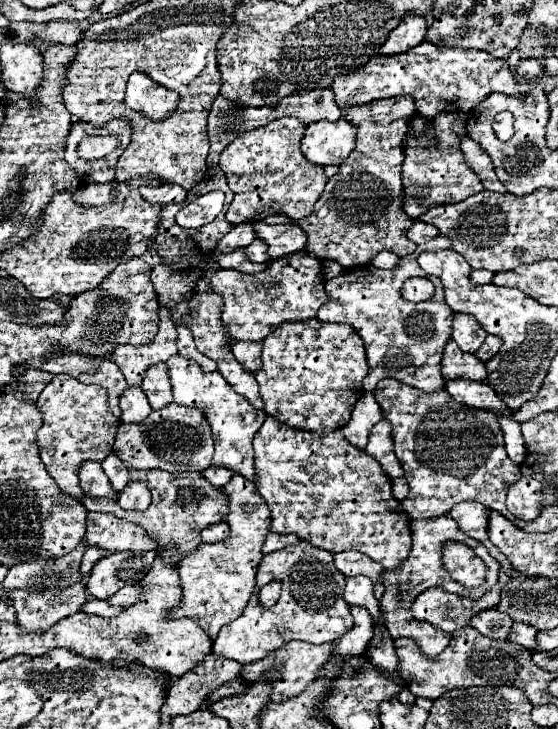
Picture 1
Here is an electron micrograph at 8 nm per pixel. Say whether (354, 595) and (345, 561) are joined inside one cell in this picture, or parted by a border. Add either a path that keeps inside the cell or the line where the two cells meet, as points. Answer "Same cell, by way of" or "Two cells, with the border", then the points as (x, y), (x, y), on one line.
Two cells, with the border (347, 578), (355, 577), (358, 575), (369, 577), (371, 579), (371, 582), (373, 582), (374, 584), (374, 595), (376, 596), (376, 599), (380, 600)

